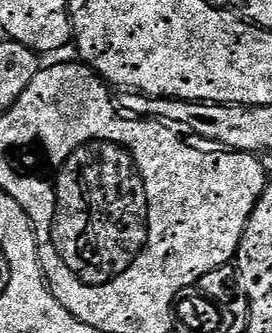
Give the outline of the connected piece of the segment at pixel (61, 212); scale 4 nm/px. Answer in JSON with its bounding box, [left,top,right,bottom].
[51,142,147,286]

